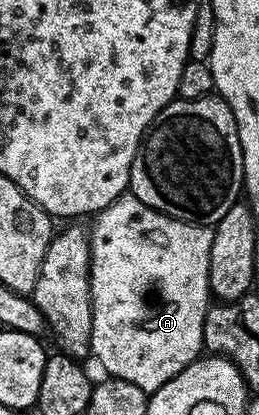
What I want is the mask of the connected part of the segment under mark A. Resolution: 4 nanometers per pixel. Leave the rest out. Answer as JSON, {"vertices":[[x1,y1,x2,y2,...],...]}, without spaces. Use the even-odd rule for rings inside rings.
{"vertices":[[124,193,93,219,90,236,90,353,109,377,128,380,136,388,153,392,168,384,203,353,204,316,212,305,208,256,212,256,213,226,176,220,148,208,135,194]]}

